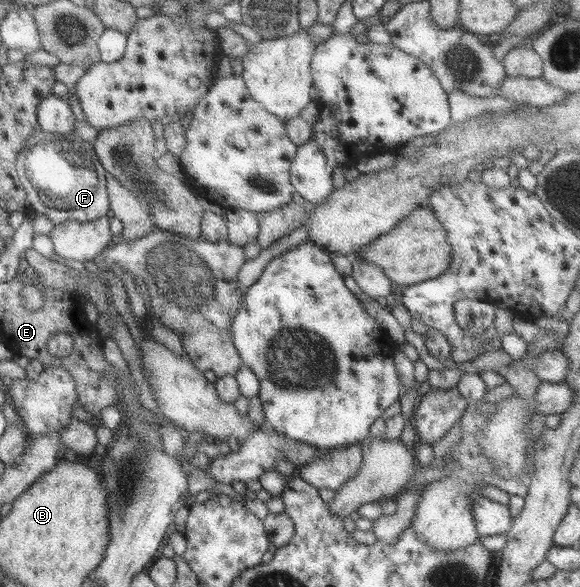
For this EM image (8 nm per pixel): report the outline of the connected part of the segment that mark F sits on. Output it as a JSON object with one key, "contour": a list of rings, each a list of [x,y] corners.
{"contour":[[[42,130],[35,146],[25,146],[21,152],[21,160],[27,169],[26,176],[33,185],[33,194],[29,194],[30,210],[44,214],[55,224],[65,221],[87,222],[106,216],[110,208],[106,189],[106,170],[95,155],[92,143],[83,140],[75,132],[66,135],[55,133],[55,138],[47,138],[47,132]]]}

